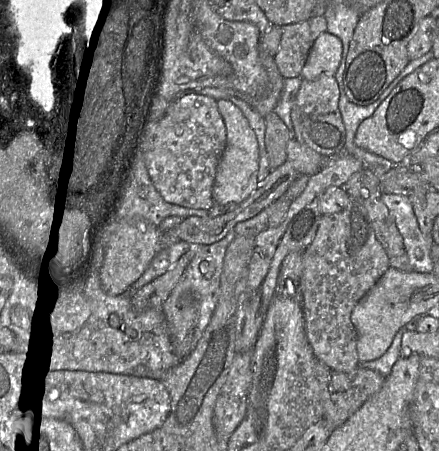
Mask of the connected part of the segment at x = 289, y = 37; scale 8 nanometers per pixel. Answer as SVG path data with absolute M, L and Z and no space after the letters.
M324 16L281 27L282 37L275 61L284 79L300 77L310 49L318 36L326 32Z

